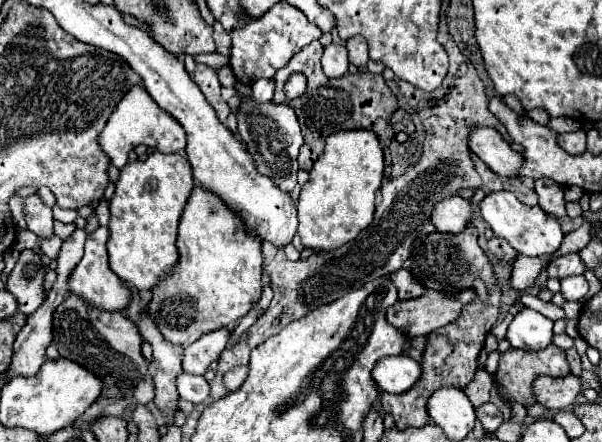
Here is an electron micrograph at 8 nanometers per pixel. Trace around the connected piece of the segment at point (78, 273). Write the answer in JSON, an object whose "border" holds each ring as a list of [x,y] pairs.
{"border":[[[97,227],[93,233],[87,233],[85,241],[85,255],[79,261],[79,265],[73,269],[73,275],[69,277],[69,291],[85,299],[89,305],[105,311],[123,311],[131,299],[131,289],[111,271],[107,261],[107,243],[109,231],[107,227]]]}

